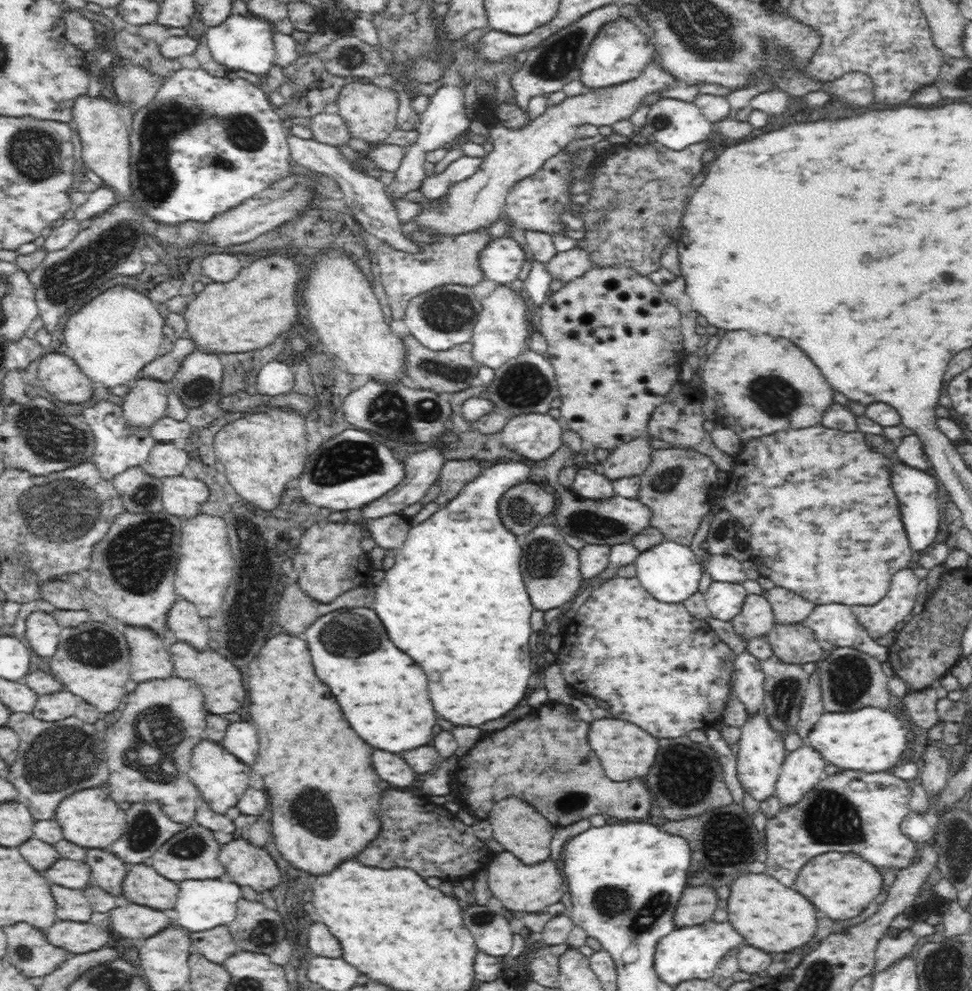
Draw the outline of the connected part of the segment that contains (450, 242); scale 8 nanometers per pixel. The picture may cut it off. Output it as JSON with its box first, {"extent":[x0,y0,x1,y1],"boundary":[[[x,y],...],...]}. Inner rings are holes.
{"extent":[373,228,491,320],"boundary":[[[484,228],[472,235],[438,238],[436,243],[418,242],[422,247],[420,254],[398,252],[387,244],[380,243],[373,257],[377,262],[377,271],[381,274],[382,290],[386,294],[392,320],[403,320],[410,300],[424,292],[429,292],[435,288],[434,286],[457,284],[473,287],[483,280],[478,255],[491,240],[490,230]]]}

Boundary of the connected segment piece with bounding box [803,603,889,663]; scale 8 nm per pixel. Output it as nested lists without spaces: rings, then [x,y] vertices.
[[[844,603],[816,605],[804,622],[816,635],[840,649],[853,648],[884,662],[889,658],[889,648],[880,646],[859,624],[851,606]]]

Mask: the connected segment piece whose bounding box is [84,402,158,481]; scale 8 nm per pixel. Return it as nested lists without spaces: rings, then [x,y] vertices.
[[[100,404],[100,406],[88,406],[84,408],[86,424],[94,433],[95,448],[93,460],[99,473],[105,481],[111,481],[122,472],[130,468],[140,467],[146,462],[154,445],[158,442],[149,435],[147,430],[135,430],[126,426],[121,405]]]

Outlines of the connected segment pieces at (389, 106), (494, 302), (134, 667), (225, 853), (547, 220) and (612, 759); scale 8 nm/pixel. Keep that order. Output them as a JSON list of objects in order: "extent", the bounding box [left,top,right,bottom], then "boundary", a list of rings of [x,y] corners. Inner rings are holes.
[{"extent":[334,82,399,146],"boundary":[[[355,82],[344,86],[334,103],[337,106],[337,115],[346,125],[349,138],[362,140],[368,146],[374,146],[384,142],[394,130],[397,130],[399,97],[394,91],[374,86],[374,83]]]},{"extent":[470,285,532,370],"boundary":[[[498,285],[490,296],[481,301],[482,312],[478,314],[470,341],[474,362],[496,370],[510,358],[518,356],[522,351],[529,350],[528,343],[532,330],[531,322],[526,317],[528,308],[524,299],[523,294],[517,294],[511,290],[509,285]]]},{"extent":[120,627,173,684],"boundary":[[[120,627],[130,653],[130,678],[137,684],[150,680],[167,680],[173,676],[173,664],[163,640],[145,628]]]},{"extent":[219,838,282,894],"boundary":[[[243,838],[222,846],[219,861],[232,883],[253,888],[258,894],[272,890],[280,884],[282,874],[266,849],[252,846]]]},{"extent":[505,150,581,234],"boundary":[[[562,150],[559,155],[544,163],[544,166],[534,176],[528,176],[513,186],[513,190],[507,196],[505,206],[505,214],[511,223],[525,231],[533,230],[550,234],[568,233],[564,220],[560,217],[566,210],[578,211],[578,208],[581,207],[581,205],[572,205],[571,195],[567,191],[571,179],[565,178],[567,172],[574,169],[573,162],[577,158],[576,153],[567,154],[565,150]]]},{"extent":[587,718,658,782],"boundary":[[[612,718],[596,719],[589,723],[587,738],[588,746],[602,765],[603,772],[614,782],[645,777],[650,772],[658,752],[658,742],[654,738],[642,734],[634,724]]]}]

